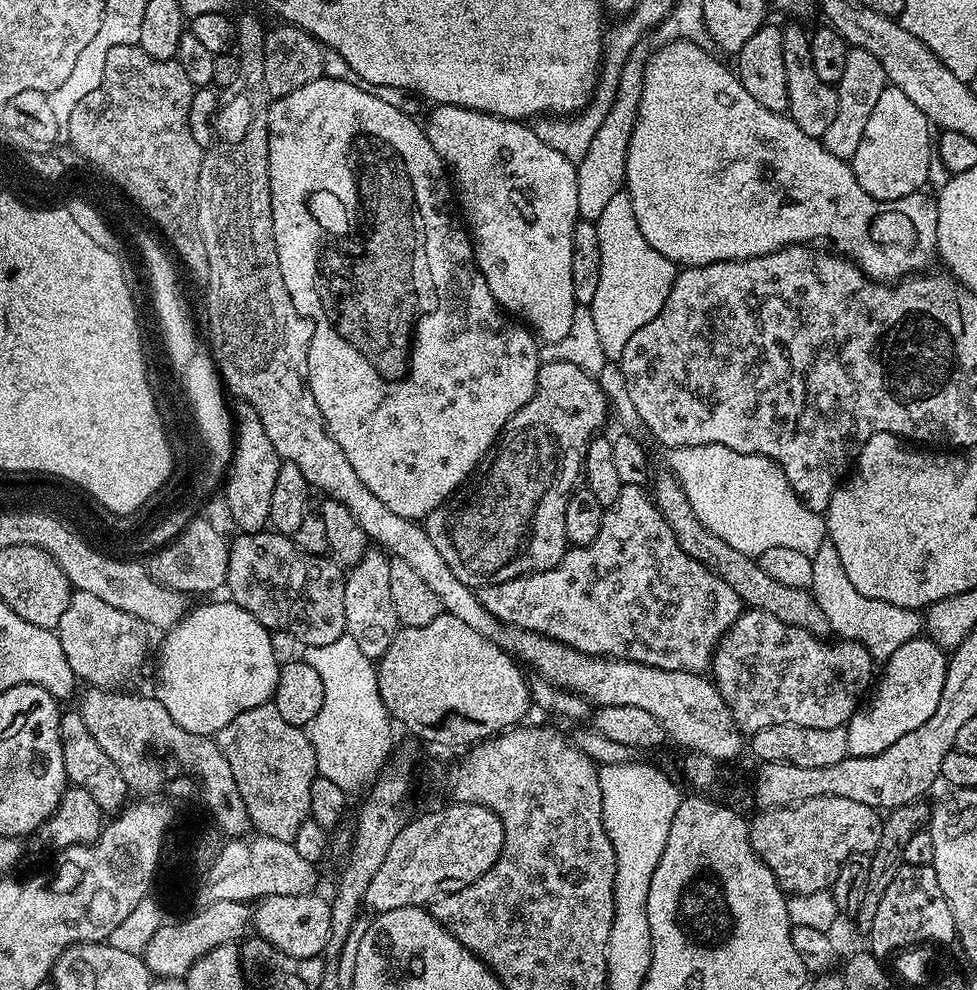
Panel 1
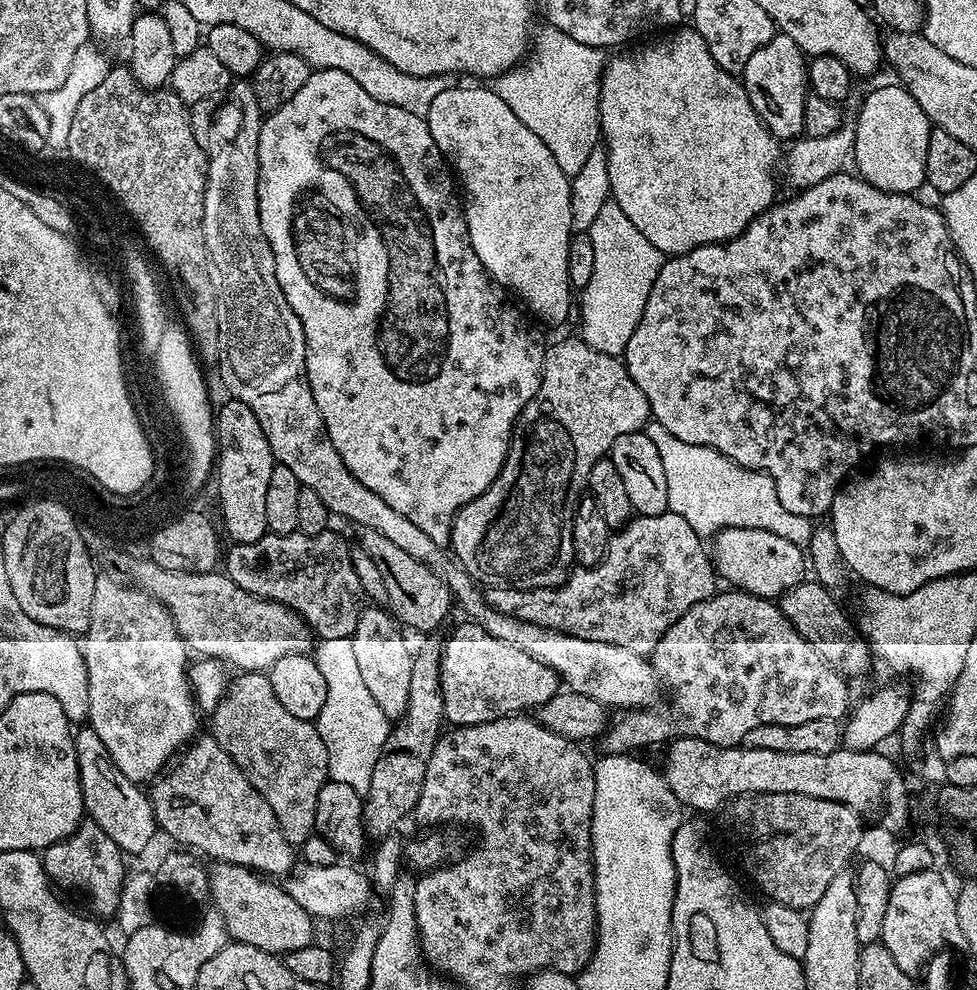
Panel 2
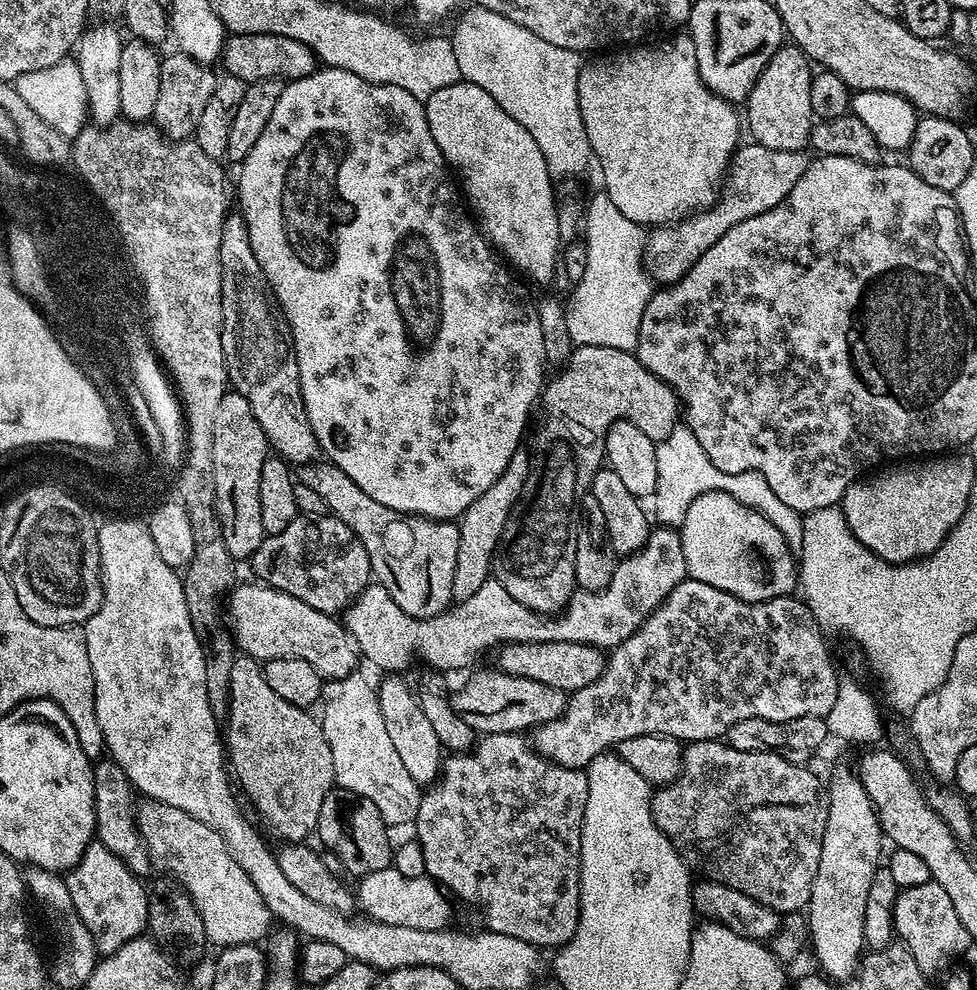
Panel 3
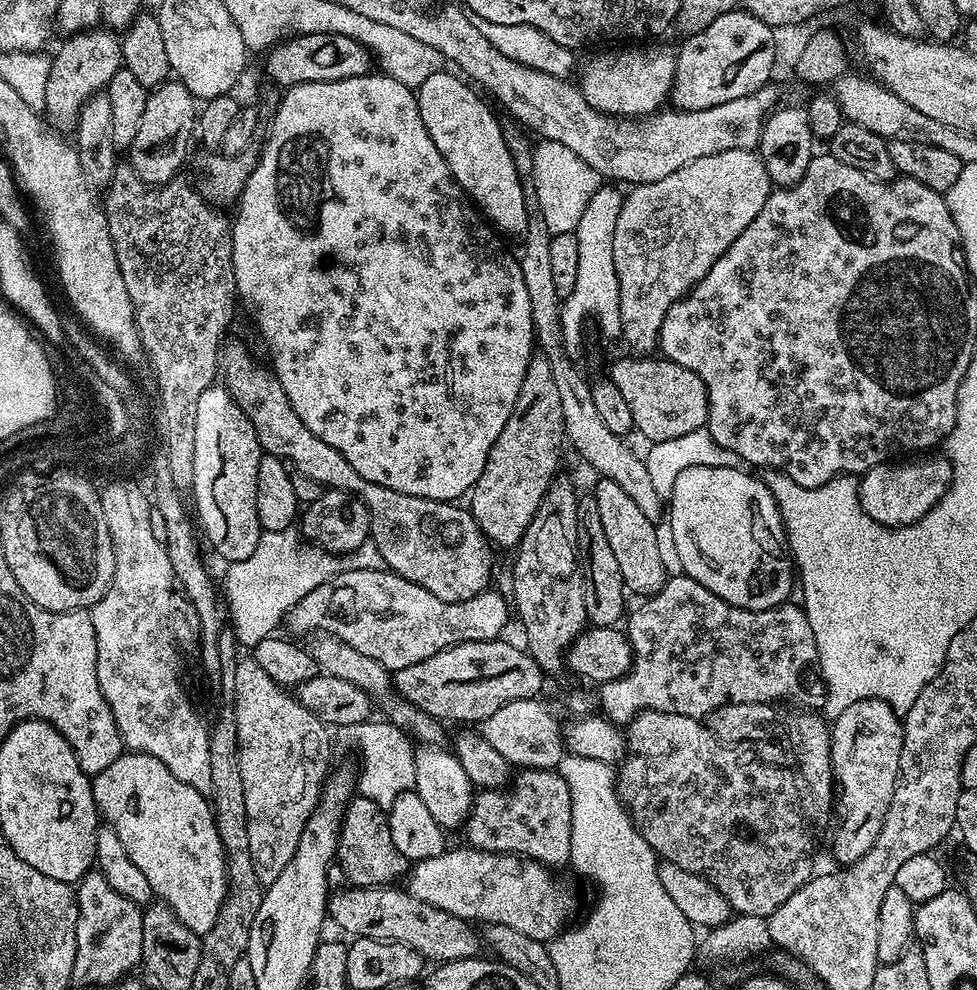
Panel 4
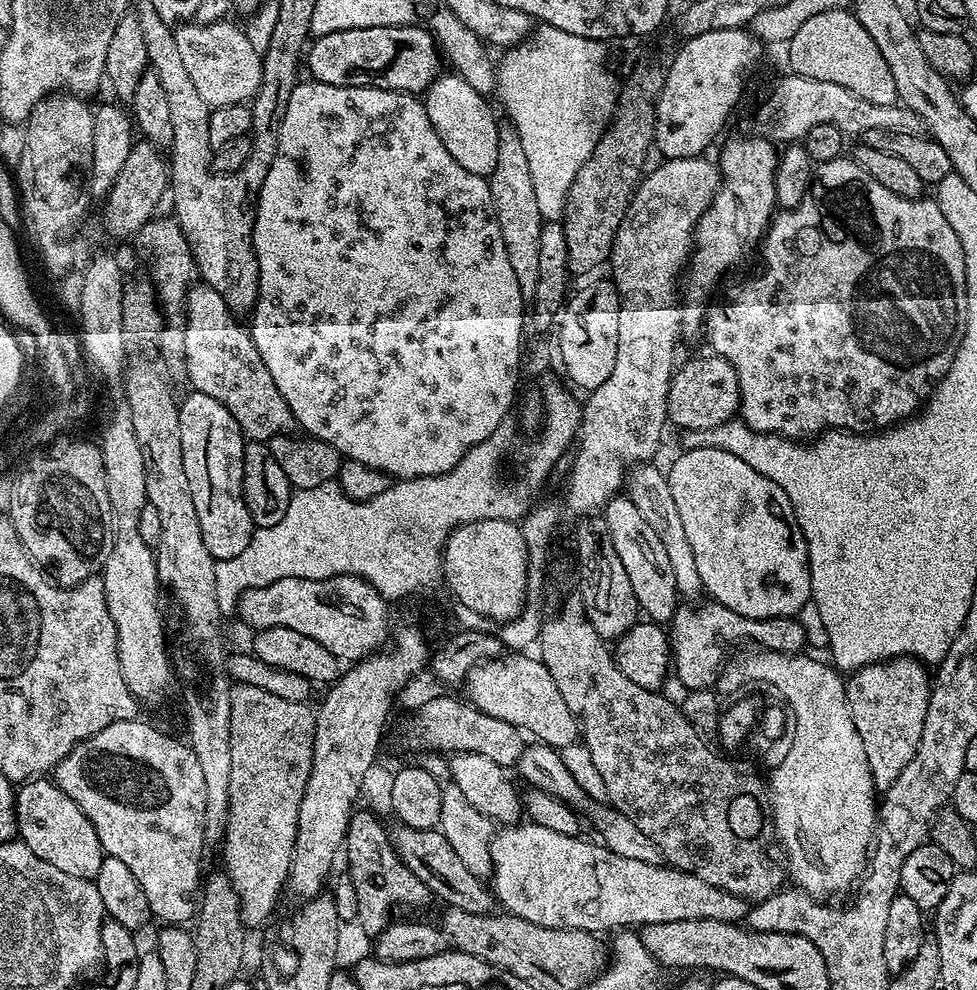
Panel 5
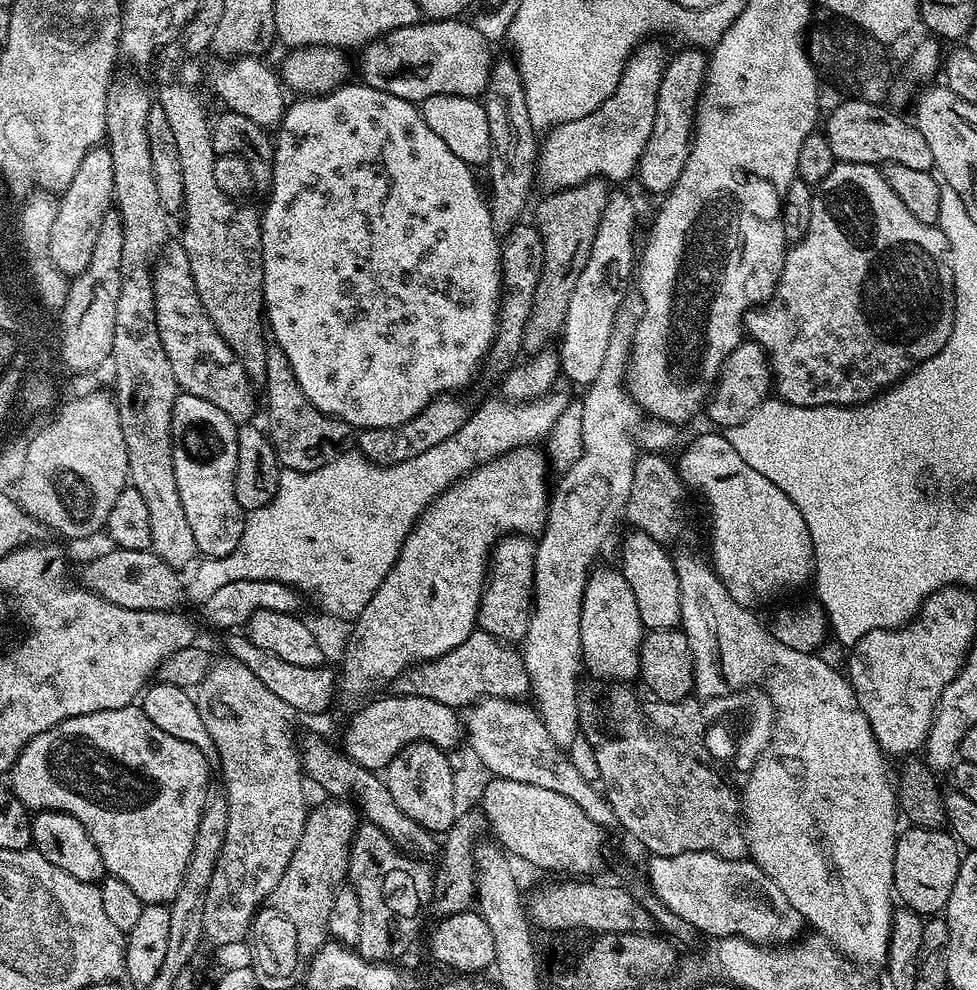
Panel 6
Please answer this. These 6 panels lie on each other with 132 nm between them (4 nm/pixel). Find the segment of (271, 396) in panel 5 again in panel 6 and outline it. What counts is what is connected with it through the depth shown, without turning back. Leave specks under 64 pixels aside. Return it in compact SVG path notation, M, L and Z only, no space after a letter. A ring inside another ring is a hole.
M169 243L155 257L150 275L158 334L162 338L162 350L166 350L166 358L170 358L170 370L174 370L177 389L194 398L206 398L206 402L218 406L218 410L237 426L249 423L256 412L253 381L248 379L248 371L218 334L214 322L210 322L196 293L194 274L190 274L190 258L186 258L183 243Z

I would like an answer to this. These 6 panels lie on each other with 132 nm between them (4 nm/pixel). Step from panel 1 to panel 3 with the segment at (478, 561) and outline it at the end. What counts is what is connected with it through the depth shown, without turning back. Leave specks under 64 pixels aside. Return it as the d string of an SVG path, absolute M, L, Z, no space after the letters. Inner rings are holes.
M581 343L573 347L556 377L544 385L539 401L540 425L532 440L530 467L520 501L512 510L512 517L496 552L492 555L491 575L504 587L510 598L518 598L522 606L544 616L559 614L568 606L568 599L577 591L574 574L574 554L578 538L578 509L581 500L591 489L594 474L599 472L605 459L604 443L610 426L619 420L629 420L654 441L666 439L682 420L682 405L675 390L662 378L650 374L646 366L631 352L614 350L610 346Z

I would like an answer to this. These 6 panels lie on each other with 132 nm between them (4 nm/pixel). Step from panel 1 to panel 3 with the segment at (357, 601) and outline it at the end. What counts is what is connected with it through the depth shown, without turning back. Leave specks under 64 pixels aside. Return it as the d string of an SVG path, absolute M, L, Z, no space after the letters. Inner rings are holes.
M388 674L384 681L375 689L377 704L380 707L382 719L386 724L387 736L390 737L395 752L402 758L407 773L410 774L413 785L431 786L440 775L442 767L442 747L425 711L419 704L419 698L411 683L404 681L400 674Z

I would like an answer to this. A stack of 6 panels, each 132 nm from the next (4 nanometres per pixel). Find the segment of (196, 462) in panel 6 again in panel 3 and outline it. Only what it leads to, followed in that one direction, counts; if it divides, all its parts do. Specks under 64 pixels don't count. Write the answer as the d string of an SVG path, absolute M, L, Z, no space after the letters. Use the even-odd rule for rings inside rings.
M231 390L225 392L214 417L214 494L226 550L240 562L252 557L266 535L262 526L262 502L258 502L258 482L262 478L262 462L266 462L269 455L268 439L262 426L258 426L258 418L254 418L254 410L250 410L250 402L246 402L242 394Z

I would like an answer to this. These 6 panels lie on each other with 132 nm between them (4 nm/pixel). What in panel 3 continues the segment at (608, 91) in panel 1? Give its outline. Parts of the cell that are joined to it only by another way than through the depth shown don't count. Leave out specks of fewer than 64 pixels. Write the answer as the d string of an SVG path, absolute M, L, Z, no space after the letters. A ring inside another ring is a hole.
M479 6L466 8L459 13L456 29L450 32L461 81L482 86L514 122L530 130L530 138L538 142L538 150L542 150L553 178L576 176L586 171L594 157L578 110L581 53L553 46L526 30L526 26L494 14L494 10Z

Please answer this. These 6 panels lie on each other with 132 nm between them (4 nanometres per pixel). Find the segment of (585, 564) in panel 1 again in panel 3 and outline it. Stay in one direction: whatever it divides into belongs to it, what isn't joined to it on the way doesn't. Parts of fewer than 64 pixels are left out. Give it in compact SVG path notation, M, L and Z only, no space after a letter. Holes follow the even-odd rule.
M656 526L649 531L643 548L617 563L610 586L600 592L573 592L567 608L559 614L544 616L522 606L518 598L510 598L504 587L490 578L470 598L455 603L447 612L423 620L406 614L379 582L370 582L344 609L342 623L359 655L381 668L381 673L400 674L415 660L425 660L429 669L451 674L455 668L474 663L487 648L506 644L582 642L601 650L617 648L687 576L686 554L682 554L679 531Z

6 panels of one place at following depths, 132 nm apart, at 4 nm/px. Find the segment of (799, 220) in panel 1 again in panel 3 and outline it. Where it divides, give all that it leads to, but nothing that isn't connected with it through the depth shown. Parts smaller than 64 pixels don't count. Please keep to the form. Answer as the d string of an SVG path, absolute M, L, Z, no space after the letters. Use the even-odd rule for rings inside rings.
M672 34L669 40L661 44L644 44L639 46L624 46L619 50L609 51L607 54L597 55L589 62L581 63L578 74L578 110L582 114L582 126L586 126L586 138L590 138L590 146L595 163L600 163L600 172L604 175L602 190L630 218L630 222L641 226L663 226L675 224L683 220L685 216L692 215L697 210L712 207L716 203L728 174L728 165L731 164L737 148L742 143L740 128L742 132L742 116L736 113L737 105L730 100L724 100L718 94L714 94L702 82L698 74L698 58L694 54L694 42L687 34Z

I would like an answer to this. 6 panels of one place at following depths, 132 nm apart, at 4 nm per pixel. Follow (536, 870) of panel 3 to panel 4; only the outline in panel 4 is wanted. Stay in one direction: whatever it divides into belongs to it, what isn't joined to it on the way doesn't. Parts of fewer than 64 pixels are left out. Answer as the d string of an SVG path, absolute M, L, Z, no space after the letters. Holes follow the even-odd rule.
M526 768L515 773L514 779L505 788L490 789L488 791L477 791L472 801L472 813L462 825L462 833L469 845L473 848L480 849L481 852L506 852L522 856L530 860L538 860L541 864L556 870L559 864L567 865L572 858L572 799L570 798L570 786L566 784L566 778L560 776L559 771L549 770L546 768Z

